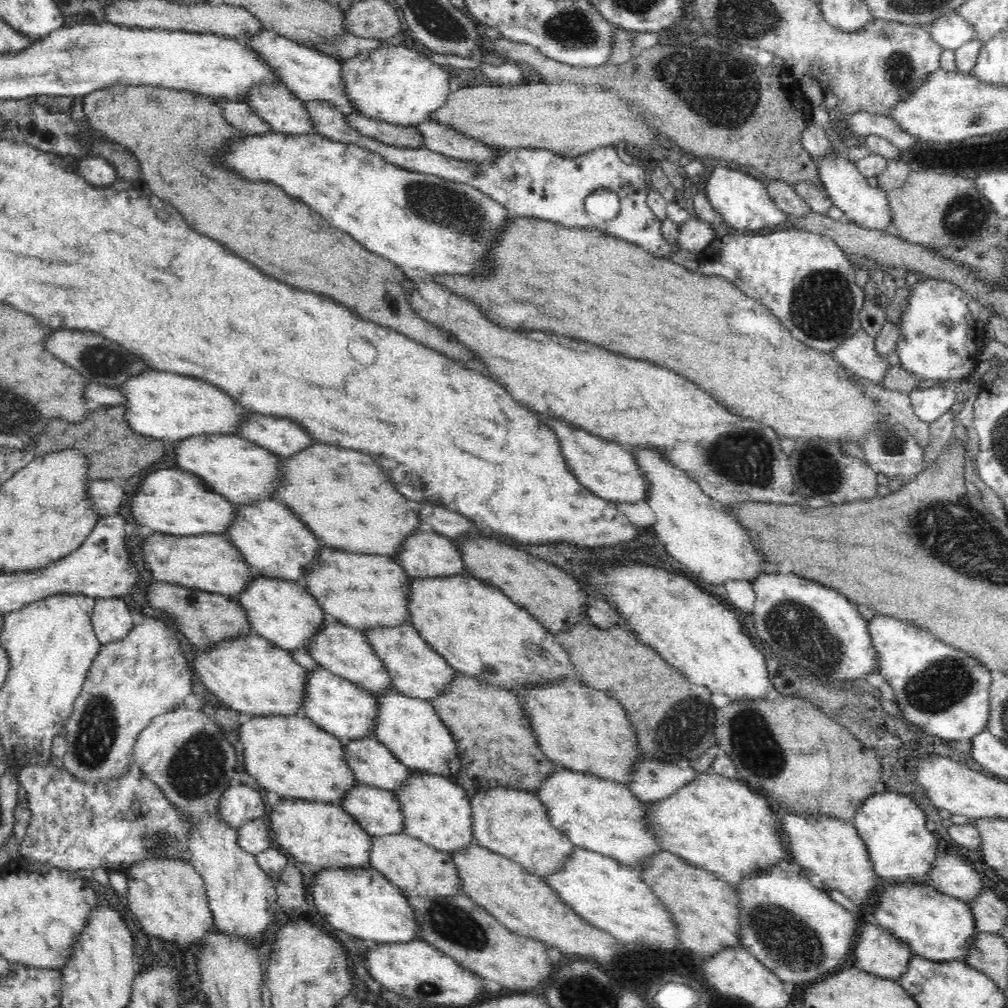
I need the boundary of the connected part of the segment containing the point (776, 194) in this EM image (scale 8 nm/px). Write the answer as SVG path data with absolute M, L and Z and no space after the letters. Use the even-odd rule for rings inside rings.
M769 179L768 191L778 205L789 216L804 218L806 214L812 212L812 207L806 202L806 199L795 191L795 188L783 179Z

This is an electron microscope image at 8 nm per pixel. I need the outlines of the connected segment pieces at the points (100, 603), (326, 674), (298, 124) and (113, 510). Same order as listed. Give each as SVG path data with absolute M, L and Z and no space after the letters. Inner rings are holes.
M122 597L95 599L92 611L92 625L101 645L120 640L137 623L129 603Z
M315 668L308 672L303 716L308 717L322 730L343 741L368 740L368 738L373 738L376 732L378 712L380 712L378 697L358 688L348 679L343 679L324 668Z
M274 84L274 86L254 88L254 90L250 92L248 104L256 115L260 115L270 123L273 132L294 136L317 133L316 126L312 123L312 117L310 117L306 103L300 100L300 98L286 86L278 87Z
M94 479L88 486L88 495L101 516L118 515L128 502L128 494L119 481L113 479Z

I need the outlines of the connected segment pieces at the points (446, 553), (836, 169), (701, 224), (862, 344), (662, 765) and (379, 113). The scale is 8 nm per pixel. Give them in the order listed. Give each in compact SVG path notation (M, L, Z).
M422 530L394 558L413 578L450 578L466 573L464 553L447 536Z
M839 153L816 162L821 183L824 184L832 202L845 214L845 219L867 230L888 230L894 225L894 213L888 202L887 191L882 187L870 187L865 177L852 161Z
M691 216L680 225L679 237L676 241L684 251L695 255L708 248L716 237L717 231L710 223Z
M863 330L846 340L832 355L850 373L870 381L872 385L881 385L890 371L888 360L877 350L876 338Z
M646 762L634 768L634 780L628 786L645 803L657 804L700 778L700 772L685 763Z
M412 43L399 45L382 45L374 50L364 51L350 59L341 60L346 89L350 99L361 114L373 119L386 121L397 125L418 125L430 121L446 104L448 98L456 89L452 88L452 75L444 65L434 64L428 56L424 56L423 49Z

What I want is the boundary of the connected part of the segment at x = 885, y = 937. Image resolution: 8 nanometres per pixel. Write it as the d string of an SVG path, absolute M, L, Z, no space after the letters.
M873 921L860 927L860 936L852 954L854 962L851 964L856 968L896 983L908 972L914 958L908 944Z

